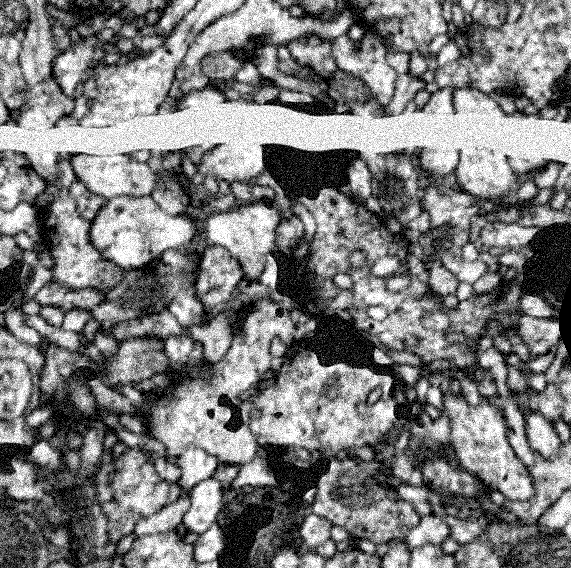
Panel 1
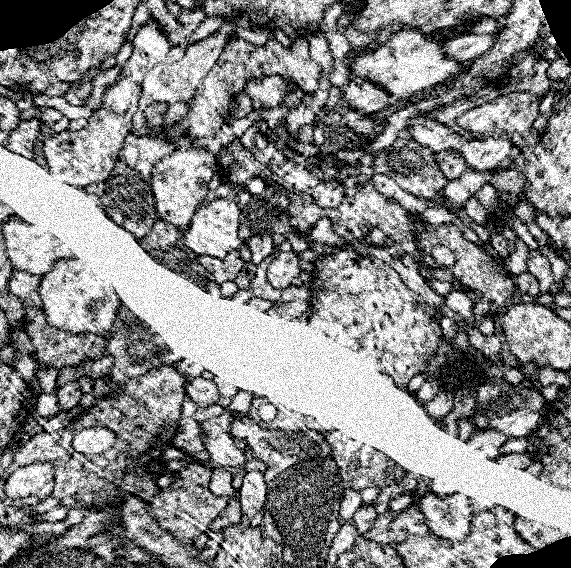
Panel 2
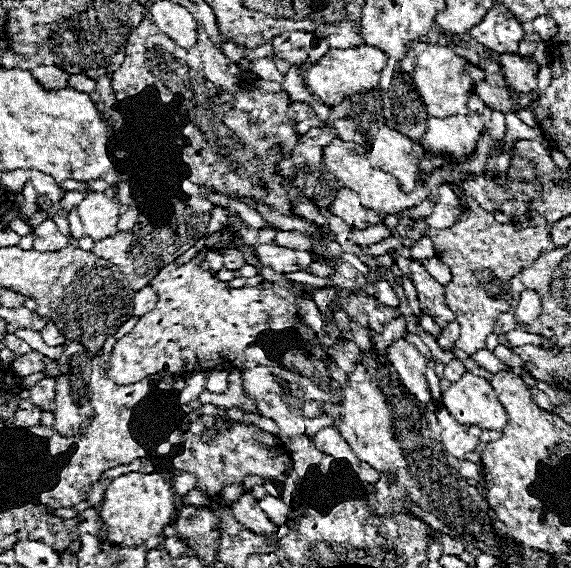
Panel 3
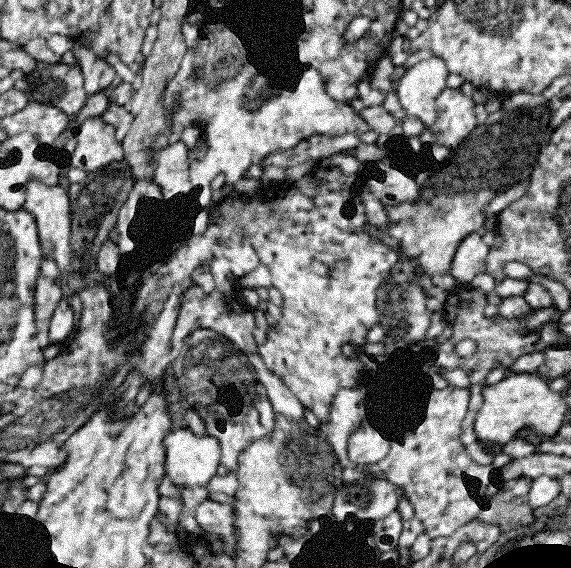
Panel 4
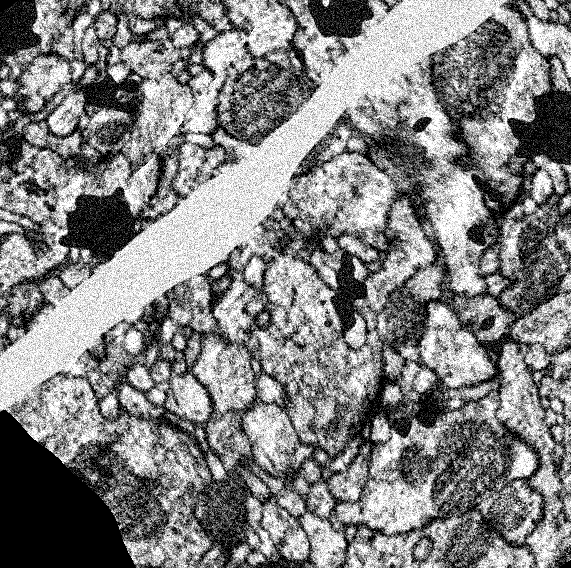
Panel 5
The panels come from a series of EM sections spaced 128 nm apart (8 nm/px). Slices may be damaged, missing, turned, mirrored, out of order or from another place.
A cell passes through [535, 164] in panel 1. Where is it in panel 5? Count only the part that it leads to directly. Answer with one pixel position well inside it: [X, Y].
[290, 539]

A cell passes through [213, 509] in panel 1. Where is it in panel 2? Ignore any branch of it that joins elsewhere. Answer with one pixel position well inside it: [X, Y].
[253, 493]

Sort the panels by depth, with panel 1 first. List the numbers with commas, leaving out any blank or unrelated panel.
1, 2, 3, 4, 5

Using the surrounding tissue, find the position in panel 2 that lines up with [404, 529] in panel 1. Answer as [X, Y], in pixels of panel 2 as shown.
[478, 441]

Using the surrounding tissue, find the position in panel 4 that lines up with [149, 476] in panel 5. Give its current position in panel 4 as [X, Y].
[545, 220]

